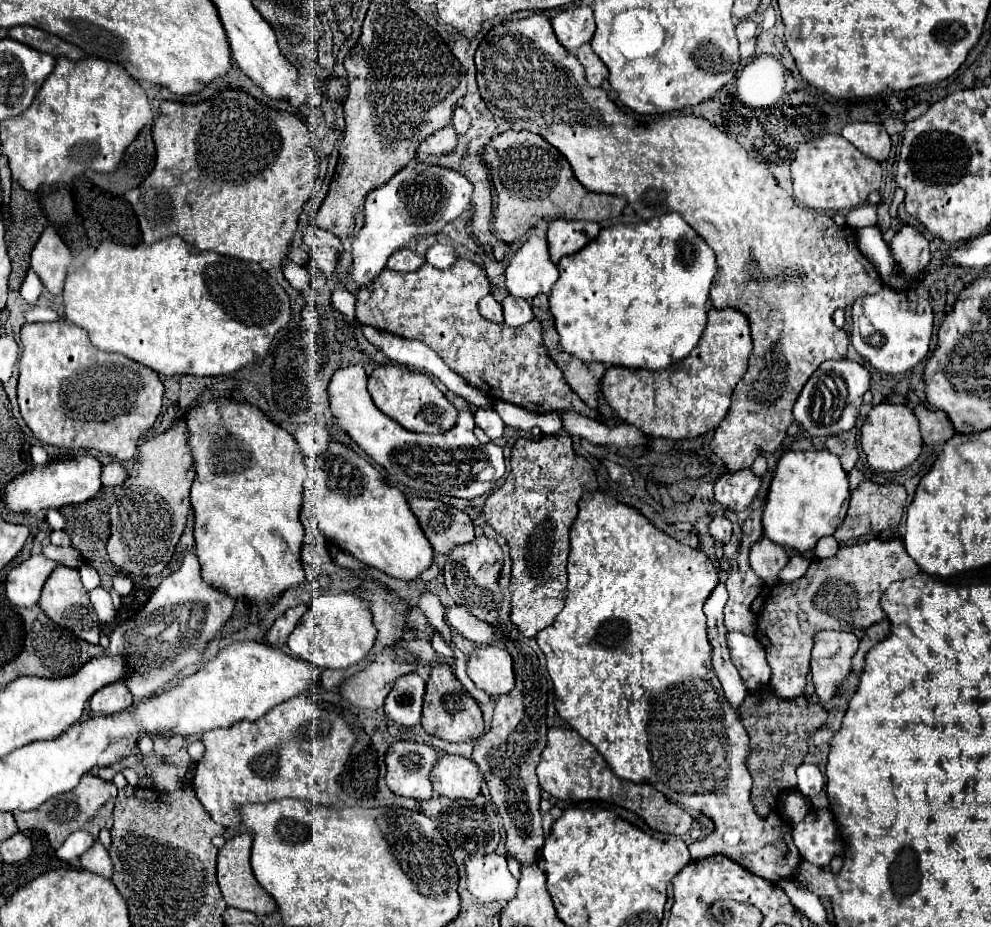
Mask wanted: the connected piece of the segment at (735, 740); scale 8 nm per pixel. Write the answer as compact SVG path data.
M602 489L586 491L578 503L578 509L580 509L578 517L570 529L566 605L556 615L554 623L536 635L536 643L542 649L542 653L546 655L546 667L548 667L552 681L554 681L554 691L556 691L554 704L558 715L566 723L570 723L574 731L578 731L586 741L590 741L598 749L598 753L606 759L606 763L612 767L612 771L618 777L630 779L634 783L656 785L656 789L662 791L672 803L678 803L680 807L684 807L688 811L698 811L698 813L702 813L714 821L716 829L712 835L708 835L702 841L690 843L688 849L690 849L690 855L694 861L722 853L722 855L734 859L736 863L744 865L746 869L752 869L752 873L756 873L758 877L764 877L772 883L778 883L780 879L794 879L794 873L796 873L802 857L800 857L800 853L792 841L792 825L778 813L770 813L768 817L756 815L756 809L752 807L752 799L750 799L752 775L748 771L748 755L750 755L748 731L744 731L740 709L734 709L730 705L730 701L726 699L724 689L722 689L722 685L720 685L720 681L712 669L712 645L710 645L710 639L706 633L708 627L706 627L704 603L712 595L716 585L720 583L720 571L706 557L706 553L694 549L690 545L678 543L674 537L660 531L656 525L652 525L638 509L624 505L624 503L618 503L616 499L612 499Z

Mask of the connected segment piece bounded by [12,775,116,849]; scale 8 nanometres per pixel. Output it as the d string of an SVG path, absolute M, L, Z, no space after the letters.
M84 775L76 789L48 799L36 811L26 811L26 813L24 811L14 811L12 815L16 819L18 831L26 831L26 829L44 831L48 835L50 845L54 849L58 849L64 843L64 839L78 829L84 829L94 837L98 837L100 829L104 829L104 827L110 829L112 827L114 801L116 801L116 787L110 781L102 781L96 775Z

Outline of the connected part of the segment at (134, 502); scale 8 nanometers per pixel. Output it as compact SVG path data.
M186 417L140 447L138 459L132 463L128 479L116 495L116 503L110 507L112 535L108 539L108 557L118 571L140 577L156 575L168 565L186 527L194 475L196 471L192 451L188 447Z

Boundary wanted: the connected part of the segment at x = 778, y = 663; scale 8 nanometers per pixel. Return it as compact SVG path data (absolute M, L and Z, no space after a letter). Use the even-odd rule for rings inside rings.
M900 539L866 541L840 547L830 559L812 559L804 577L794 583L778 583L770 589L764 609L758 615L758 641L766 647L768 665L772 669L770 685L780 697L796 697L804 691L810 671L810 653L814 633L822 629L868 629L886 615L878 607L882 591L898 579L912 577L920 571L914 559L906 553ZM764 617L770 627L764 627Z

